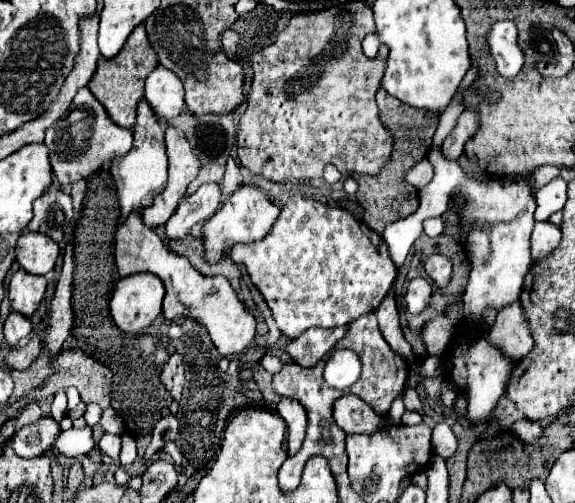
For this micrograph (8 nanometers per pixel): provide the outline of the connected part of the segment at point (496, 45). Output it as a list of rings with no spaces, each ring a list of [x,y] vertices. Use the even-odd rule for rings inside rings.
[[[500,21],[490,31],[490,49],[502,77],[514,77],[524,65],[524,51],[518,43],[518,27],[512,21]]]

